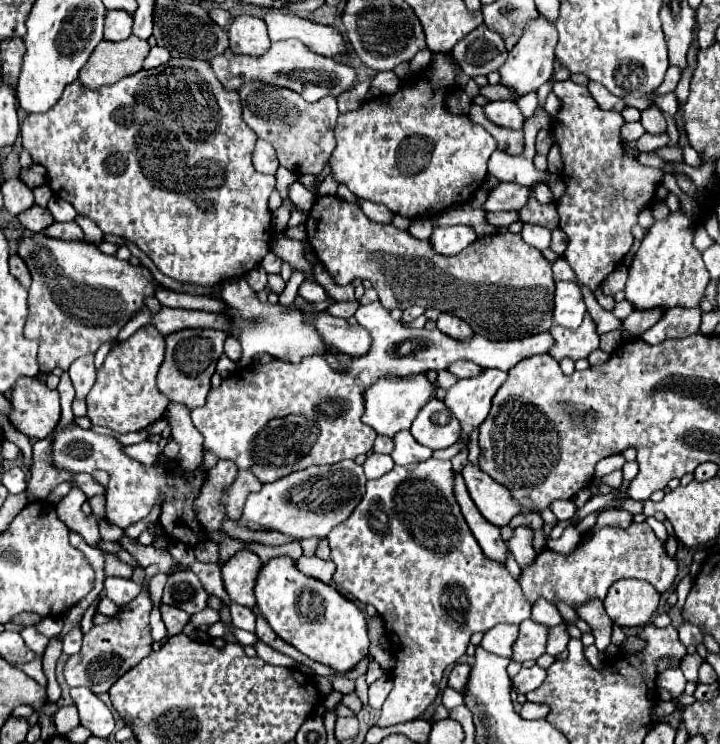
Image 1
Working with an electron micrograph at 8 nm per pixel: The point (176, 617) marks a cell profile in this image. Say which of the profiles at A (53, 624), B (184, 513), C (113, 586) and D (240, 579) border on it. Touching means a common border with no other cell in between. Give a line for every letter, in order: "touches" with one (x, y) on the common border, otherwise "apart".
A: apart
B: apart
C: apart
D: apart

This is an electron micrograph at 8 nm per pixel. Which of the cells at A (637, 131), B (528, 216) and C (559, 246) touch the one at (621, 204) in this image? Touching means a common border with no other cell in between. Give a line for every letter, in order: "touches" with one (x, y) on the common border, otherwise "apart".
A: touches (620, 134)
B: touches (557, 213)
C: touches (566, 240)

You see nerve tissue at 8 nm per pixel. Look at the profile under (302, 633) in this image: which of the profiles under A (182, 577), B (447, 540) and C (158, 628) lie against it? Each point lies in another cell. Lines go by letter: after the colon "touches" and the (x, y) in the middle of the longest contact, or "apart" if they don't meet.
A: apart
B: touches (346, 594)
C: apart

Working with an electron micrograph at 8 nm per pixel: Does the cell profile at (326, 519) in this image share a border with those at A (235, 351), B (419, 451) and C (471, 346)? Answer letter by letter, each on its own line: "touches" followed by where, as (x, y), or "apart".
A: apart
B: apart
C: touches (308, 467)

